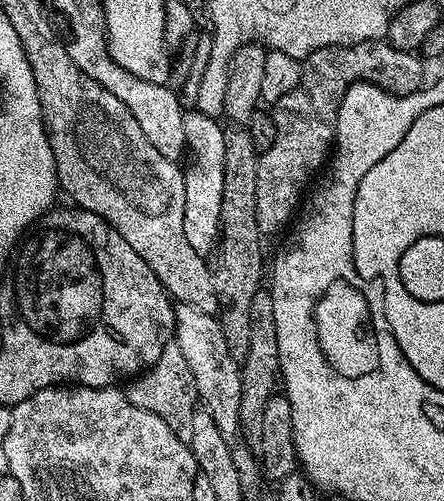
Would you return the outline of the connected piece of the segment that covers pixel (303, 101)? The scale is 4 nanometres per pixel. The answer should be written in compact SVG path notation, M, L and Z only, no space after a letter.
M384 39L347 46L327 46L305 57L299 86L295 86L291 94L283 94L283 98L272 105L275 142L271 150L257 157L259 186L255 186L255 218L262 234L284 233L290 227L310 187L309 179L322 171L330 155L337 134L339 106L345 91L358 80L365 80L368 84L378 84L396 96L418 92L426 83L424 62L417 52L399 50Z

